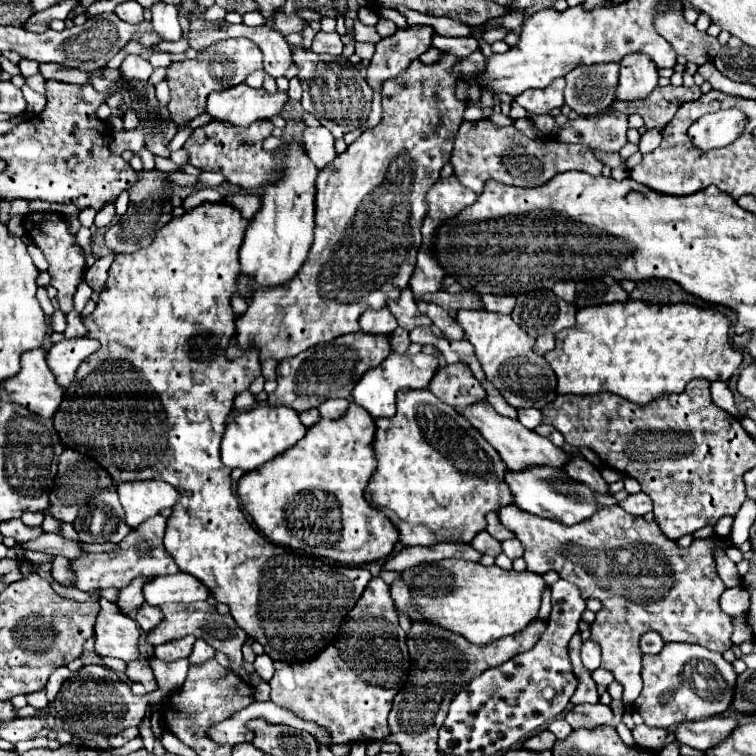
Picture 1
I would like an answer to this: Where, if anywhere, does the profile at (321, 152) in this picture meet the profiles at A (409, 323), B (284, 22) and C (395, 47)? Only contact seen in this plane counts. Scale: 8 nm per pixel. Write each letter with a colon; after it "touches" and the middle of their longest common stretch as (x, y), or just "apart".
A: apart
B: apart
C: apart

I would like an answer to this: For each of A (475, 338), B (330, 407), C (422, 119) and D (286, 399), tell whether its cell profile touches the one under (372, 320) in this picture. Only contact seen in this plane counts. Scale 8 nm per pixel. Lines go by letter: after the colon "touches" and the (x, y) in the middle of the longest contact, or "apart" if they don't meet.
A: apart
B: apart
C: touches (365, 311)
D: touches (374, 333)

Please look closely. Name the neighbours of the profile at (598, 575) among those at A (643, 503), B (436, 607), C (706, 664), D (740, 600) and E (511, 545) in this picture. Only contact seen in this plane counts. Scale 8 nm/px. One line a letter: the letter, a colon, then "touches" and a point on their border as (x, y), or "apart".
A: touches (628, 512)
B: touches (533, 571)
C: touches (697, 644)
D: touches (722, 609)
E: touches (521, 544)

